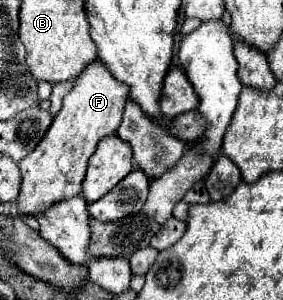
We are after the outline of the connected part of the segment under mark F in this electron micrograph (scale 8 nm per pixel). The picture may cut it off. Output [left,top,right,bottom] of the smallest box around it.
[17,61,129,215]

